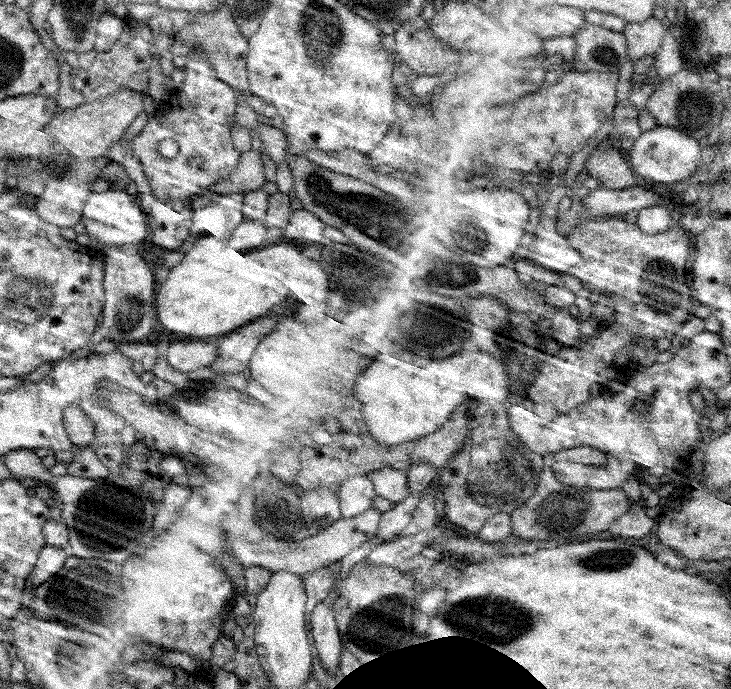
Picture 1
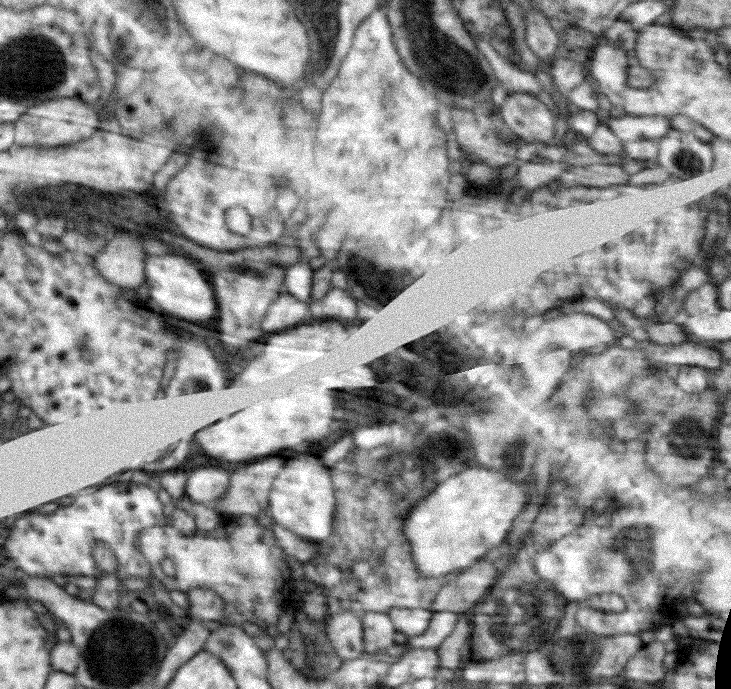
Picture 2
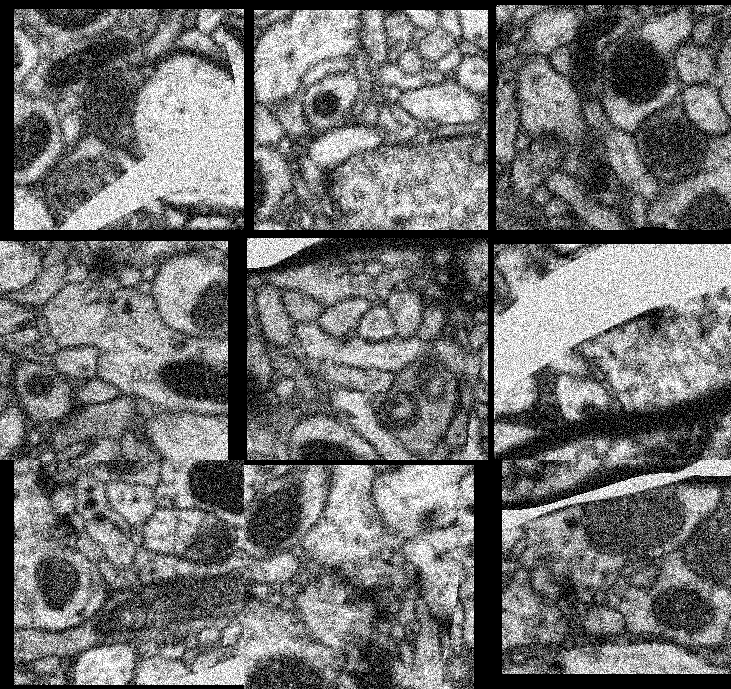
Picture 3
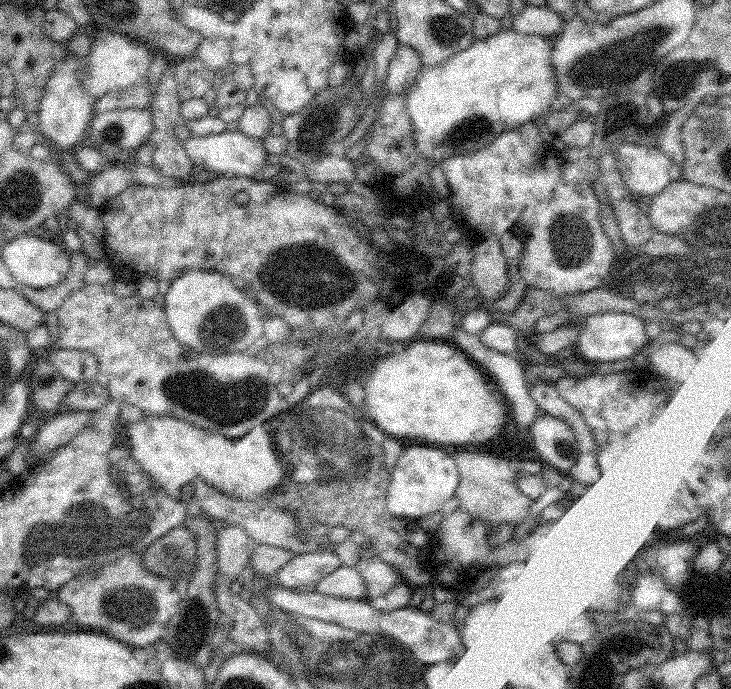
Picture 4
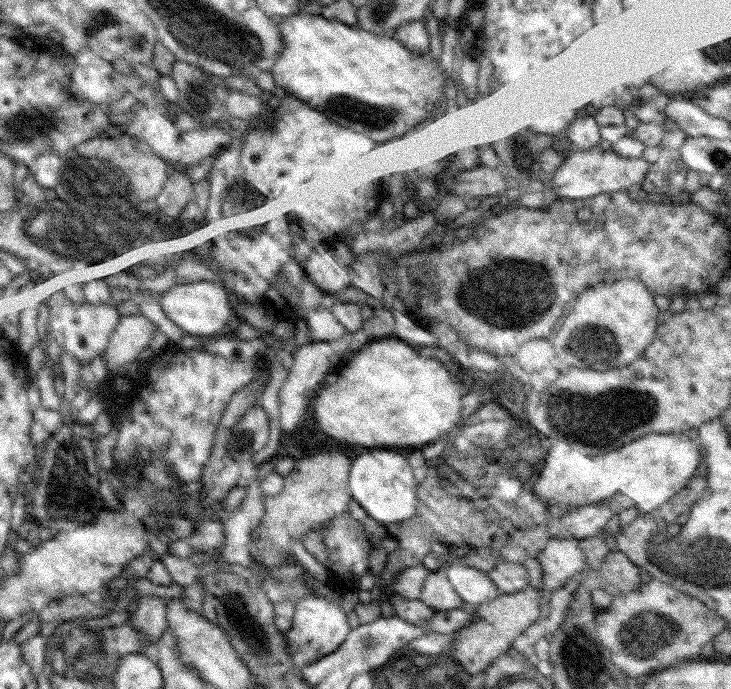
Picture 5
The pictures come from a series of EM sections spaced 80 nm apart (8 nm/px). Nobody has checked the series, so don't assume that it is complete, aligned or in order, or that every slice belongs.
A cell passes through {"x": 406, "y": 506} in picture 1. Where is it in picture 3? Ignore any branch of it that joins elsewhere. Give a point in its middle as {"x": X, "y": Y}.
{"x": 362, "y": 380}

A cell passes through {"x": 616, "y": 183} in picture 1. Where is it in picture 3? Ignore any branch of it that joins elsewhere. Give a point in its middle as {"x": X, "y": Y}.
{"x": 49, "y": 286}

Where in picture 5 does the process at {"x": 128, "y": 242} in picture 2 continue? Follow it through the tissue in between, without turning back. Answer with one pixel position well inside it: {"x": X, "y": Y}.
{"x": 132, "y": 334}

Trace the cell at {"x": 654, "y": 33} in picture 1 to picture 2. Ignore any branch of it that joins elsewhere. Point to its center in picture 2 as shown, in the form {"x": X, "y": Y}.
{"x": 727, "y": 156}

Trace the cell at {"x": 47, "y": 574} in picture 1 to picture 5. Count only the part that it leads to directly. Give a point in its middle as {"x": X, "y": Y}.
{"x": 137, "y": 675}

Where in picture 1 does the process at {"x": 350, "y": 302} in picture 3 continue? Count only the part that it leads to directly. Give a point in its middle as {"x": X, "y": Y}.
{"x": 391, "y": 485}

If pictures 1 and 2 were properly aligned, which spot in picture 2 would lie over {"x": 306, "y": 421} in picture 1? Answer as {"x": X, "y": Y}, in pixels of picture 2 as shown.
{"x": 343, "y": 550}

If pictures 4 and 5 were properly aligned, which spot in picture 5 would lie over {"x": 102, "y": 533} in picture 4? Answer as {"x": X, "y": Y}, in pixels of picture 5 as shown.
{"x": 691, "y": 560}

